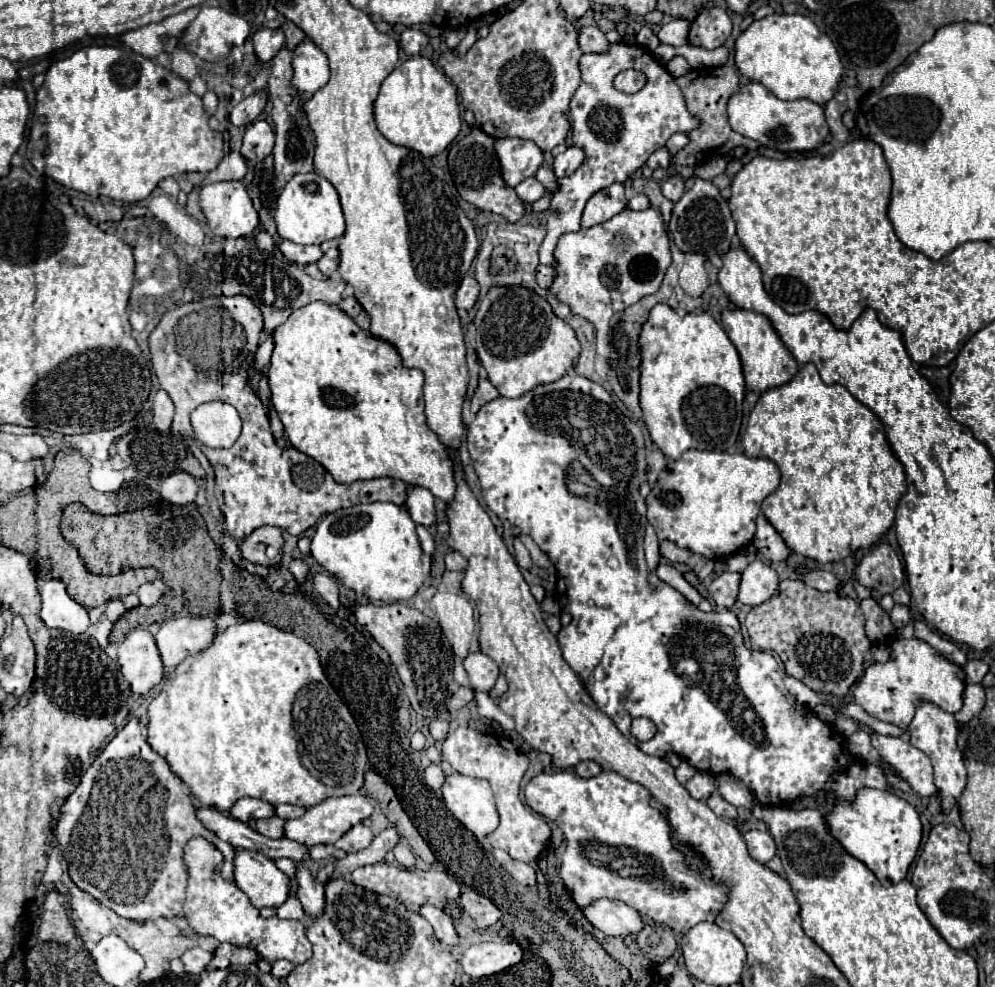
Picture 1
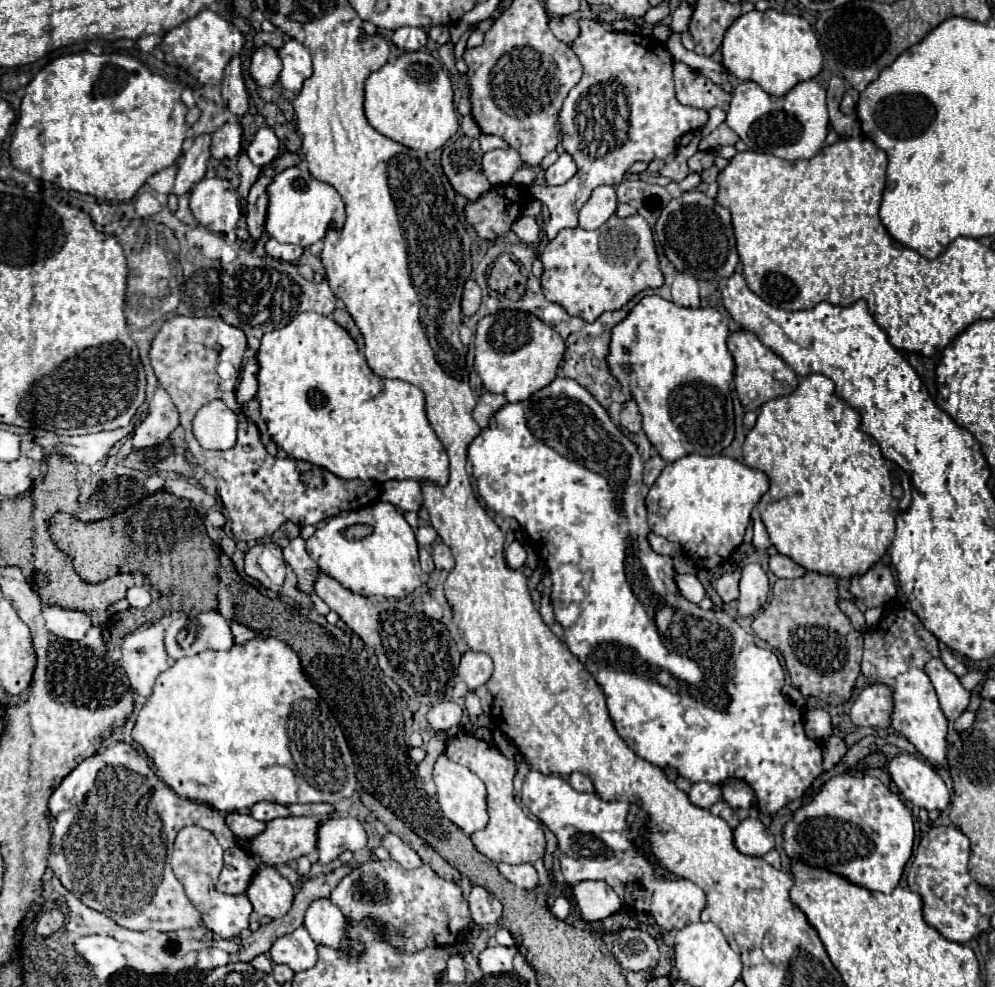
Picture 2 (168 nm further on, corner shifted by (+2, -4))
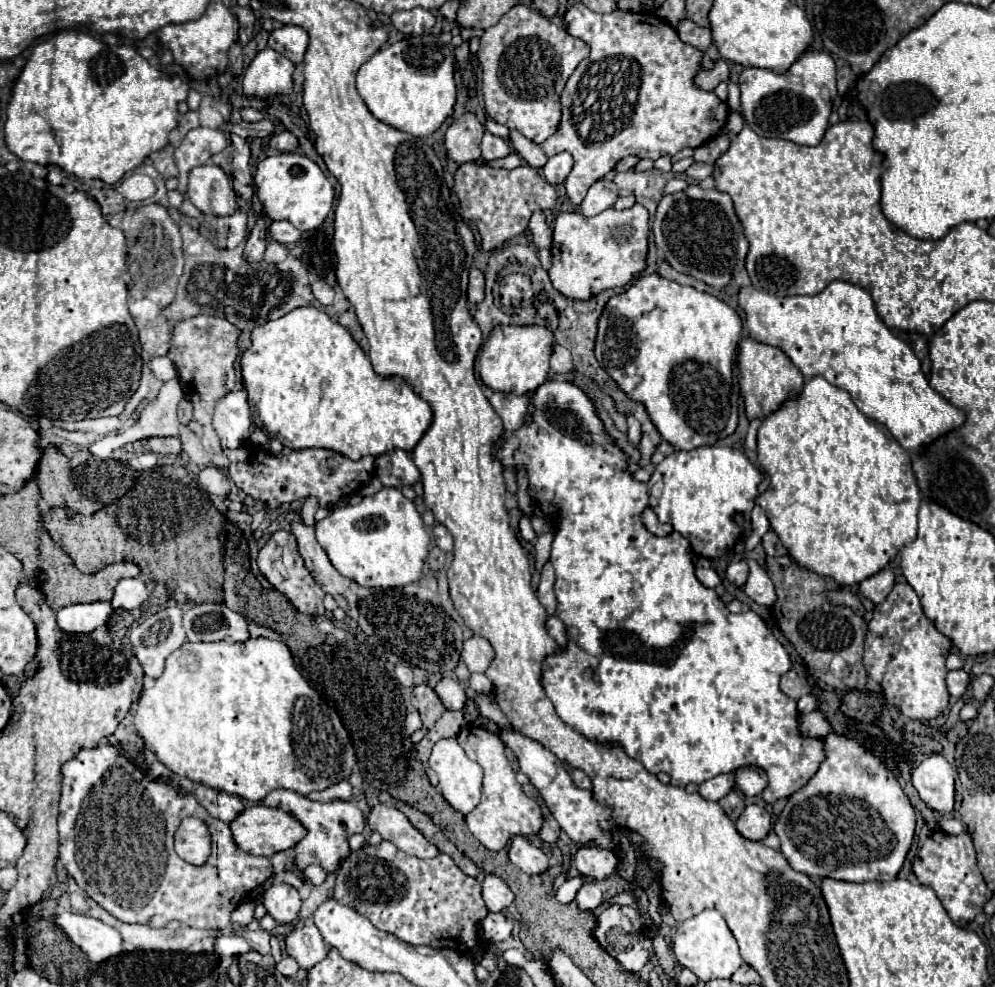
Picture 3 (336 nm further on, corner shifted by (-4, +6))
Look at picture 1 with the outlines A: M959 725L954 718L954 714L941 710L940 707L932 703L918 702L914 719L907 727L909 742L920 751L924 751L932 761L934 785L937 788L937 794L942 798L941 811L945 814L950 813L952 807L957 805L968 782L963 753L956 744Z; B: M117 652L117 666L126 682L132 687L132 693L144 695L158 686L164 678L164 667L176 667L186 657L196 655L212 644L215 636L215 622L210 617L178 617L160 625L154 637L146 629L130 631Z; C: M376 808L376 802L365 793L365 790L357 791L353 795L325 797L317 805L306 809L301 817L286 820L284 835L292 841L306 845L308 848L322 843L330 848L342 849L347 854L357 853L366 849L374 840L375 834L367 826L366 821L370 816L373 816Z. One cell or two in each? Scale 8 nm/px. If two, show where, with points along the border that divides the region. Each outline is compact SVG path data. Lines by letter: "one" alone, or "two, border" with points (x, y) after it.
A: one
B: two, border (154, 637), (160, 661), (164, 666)
C: two, border (365, 823), (359, 822), (353, 825), (332, 847)

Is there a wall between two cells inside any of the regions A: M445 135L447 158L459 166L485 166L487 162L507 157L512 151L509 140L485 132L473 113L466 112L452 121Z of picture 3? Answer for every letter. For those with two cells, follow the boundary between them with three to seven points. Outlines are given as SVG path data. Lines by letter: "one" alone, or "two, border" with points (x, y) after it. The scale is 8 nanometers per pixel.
A: two, border (485, 132), (479, 142), (479, 148), (481, 157), (486, 162)

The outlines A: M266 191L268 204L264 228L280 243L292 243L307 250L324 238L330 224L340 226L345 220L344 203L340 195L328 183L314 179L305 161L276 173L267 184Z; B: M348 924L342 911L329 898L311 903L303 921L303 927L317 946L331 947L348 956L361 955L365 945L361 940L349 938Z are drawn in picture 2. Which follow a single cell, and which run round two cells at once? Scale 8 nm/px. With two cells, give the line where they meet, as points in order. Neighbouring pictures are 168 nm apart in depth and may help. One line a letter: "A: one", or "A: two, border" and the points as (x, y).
A: one
B: one

